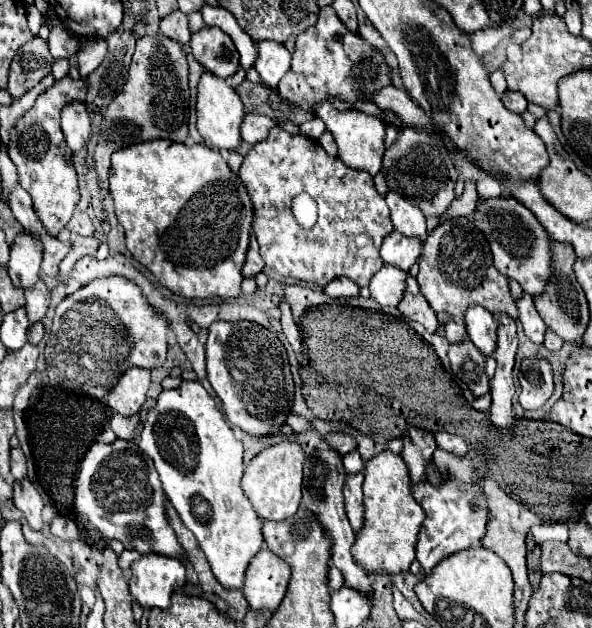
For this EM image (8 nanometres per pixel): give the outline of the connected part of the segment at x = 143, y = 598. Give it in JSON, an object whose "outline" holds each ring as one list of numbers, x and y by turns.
{"outline":[[142,555,132,563,130,593,144,609,168,607,174,587,186,581,186,565,182,559,166,555]]}

